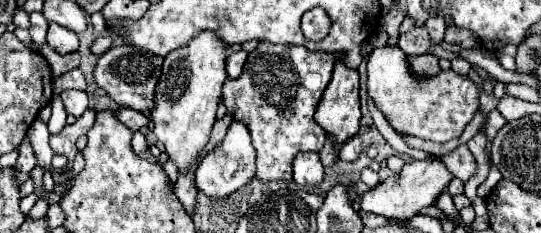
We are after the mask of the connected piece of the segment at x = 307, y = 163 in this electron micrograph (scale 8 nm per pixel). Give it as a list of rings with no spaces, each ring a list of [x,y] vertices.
[[[300,153],[294,159],[294,181],[302,187],[318,187],[324,179],[324,167],[318,153]]]

